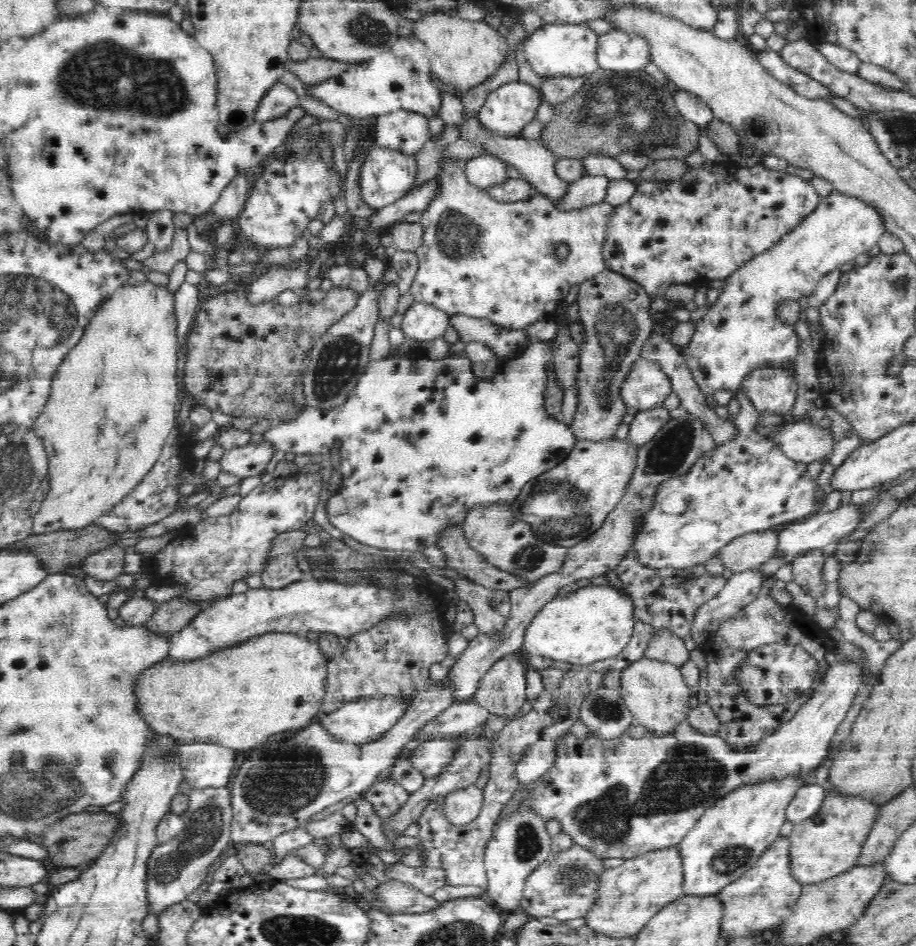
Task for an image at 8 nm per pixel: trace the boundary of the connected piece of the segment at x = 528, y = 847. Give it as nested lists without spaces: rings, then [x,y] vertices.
[[[517,811],[513,817],[498,824],[495,835],[485,850],[483,862],[487,876],[483,896],[498,912],[520,912],[526,884],[530,882],[533,872],[550,858],[551,844],[545,824],[542,820],[535,819],[535,816],[522,816]]]

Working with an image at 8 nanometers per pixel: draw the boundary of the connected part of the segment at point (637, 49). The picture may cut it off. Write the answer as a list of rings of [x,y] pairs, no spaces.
[[[611,30],[598,36],[596,62],[599,71],[633,74],[649,64],[646,41],[634,35]]]

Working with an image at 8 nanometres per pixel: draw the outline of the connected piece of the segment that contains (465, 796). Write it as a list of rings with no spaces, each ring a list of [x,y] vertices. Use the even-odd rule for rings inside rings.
[[[475,786],[458,790],[441,800],[443,812],[448,823],[454,827],[472,824],[480,816],[483,802],[483,790]]]

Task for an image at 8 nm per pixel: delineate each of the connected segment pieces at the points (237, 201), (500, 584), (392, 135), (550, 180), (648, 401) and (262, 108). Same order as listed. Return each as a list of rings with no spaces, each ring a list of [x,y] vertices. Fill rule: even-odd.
[[[250,175],[234,180],[229,187],[221,194],[221,198],[212,207],[212,212],[216,218],[224,220],[233,220],[238,218],[243,210],[243,205],[246,204],[246,192],[248,187],[252,186]]]
[[[448,522],[438,534],[435,545],[446,557],[447,568],[495,591],[510,592],[537,586],[538,580],[524,580],[488,564],[478,552],[472,551],[467,541],[462,523]]]
[[[394,111],[393,114],[379,116],[375,123],[374,143],[382,150],[414,157],[430,141],[428,119],[420,115]]]
[[[444,95],[441,108],[442,122],[446,127],[452,127],[458,131],[458,138],[462,138],[464,143],[478,145],[480,152],[494,156],[506,164],[510,164],[512,168],[516,168],[524,180],[527,180],[542,195],[546,195],[552,199],[560,198],[569,187],[569,183],[562,182],[558,175],[555,174],[554,166],[556,159],[550,151],[542,147],[539,140],[533,140],[522,136],[505,137],[482,124],[477,114],[472,114],[465,109],[465,106],[458,99]]]
[[[640,359],[626,377],[622,387],[622,401],[626,407],[639,412],[664,407],[671,393],[671,384],[662,369],[654,362]]]
[[[276,83],[263,96],[254,114],[254,122],[258,124],[278,122],[288,116],[294,108],[298,108],[298,95],[292,89]]]

